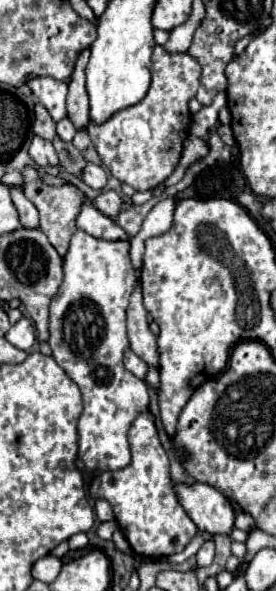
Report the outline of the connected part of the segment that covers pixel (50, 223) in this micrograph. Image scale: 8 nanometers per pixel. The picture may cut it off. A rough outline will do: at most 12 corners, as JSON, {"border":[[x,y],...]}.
{"border":[[24,168],[22,190],[40,230],[64,256],[86,202],[74,184],[46,186]]}

